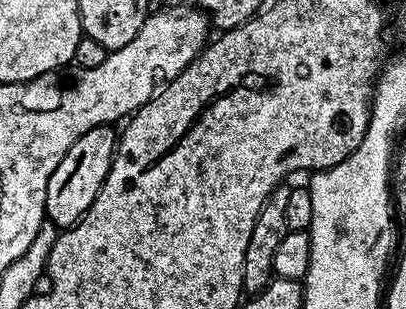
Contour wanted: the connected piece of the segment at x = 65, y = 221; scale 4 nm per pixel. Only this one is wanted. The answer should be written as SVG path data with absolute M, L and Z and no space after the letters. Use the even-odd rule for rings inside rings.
M100 124L87 134L83 134L63 154L63 162L55 166L55 174L47 182L47 202L45 203L45 214L48 223L56 224L58 229L64 230L73 227L85 212L95 202L103 182L107 178L109 169L113 166L113 154L117 150L119 132L116 127L108 124Z

